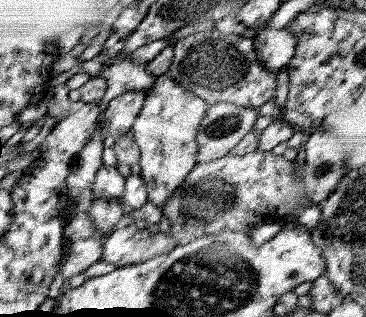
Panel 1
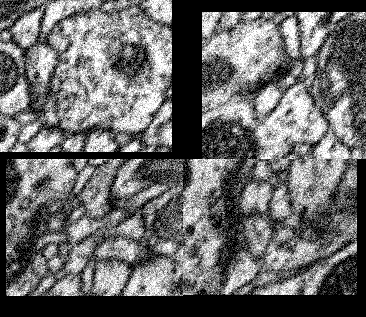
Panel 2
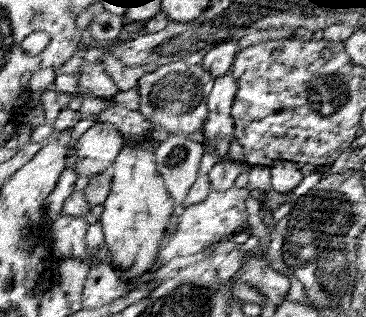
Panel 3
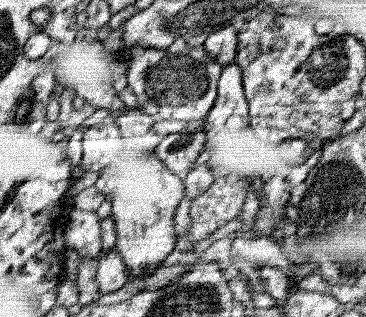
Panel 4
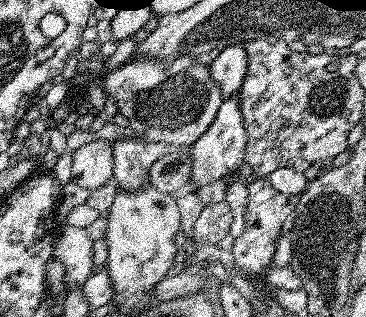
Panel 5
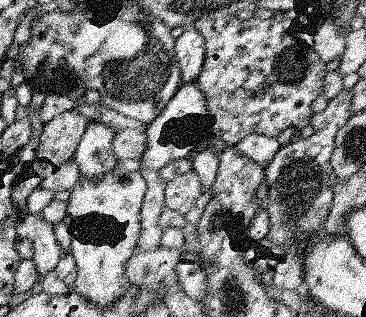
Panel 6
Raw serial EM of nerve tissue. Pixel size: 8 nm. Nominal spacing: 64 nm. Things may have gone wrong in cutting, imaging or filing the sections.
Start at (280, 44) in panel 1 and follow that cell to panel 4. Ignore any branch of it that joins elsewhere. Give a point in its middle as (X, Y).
(230, 115)

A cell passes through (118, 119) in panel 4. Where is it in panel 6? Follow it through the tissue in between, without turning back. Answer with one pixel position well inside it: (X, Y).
(95, 156)

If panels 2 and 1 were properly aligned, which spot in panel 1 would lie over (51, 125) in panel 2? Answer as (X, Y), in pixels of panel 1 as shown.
(280, 121)

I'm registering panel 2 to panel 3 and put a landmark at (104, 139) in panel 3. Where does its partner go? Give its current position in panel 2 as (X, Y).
(113, 273)

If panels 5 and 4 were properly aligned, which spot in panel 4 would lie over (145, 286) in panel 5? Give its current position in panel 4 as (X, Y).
(152, 275)

